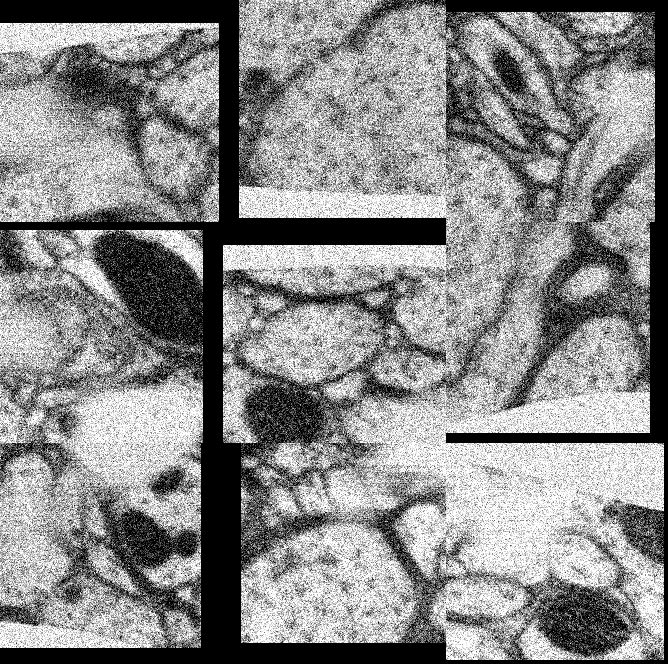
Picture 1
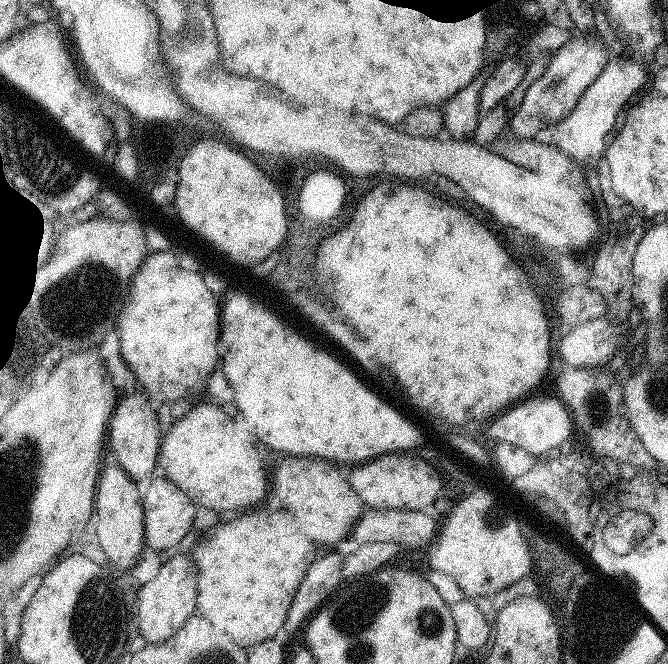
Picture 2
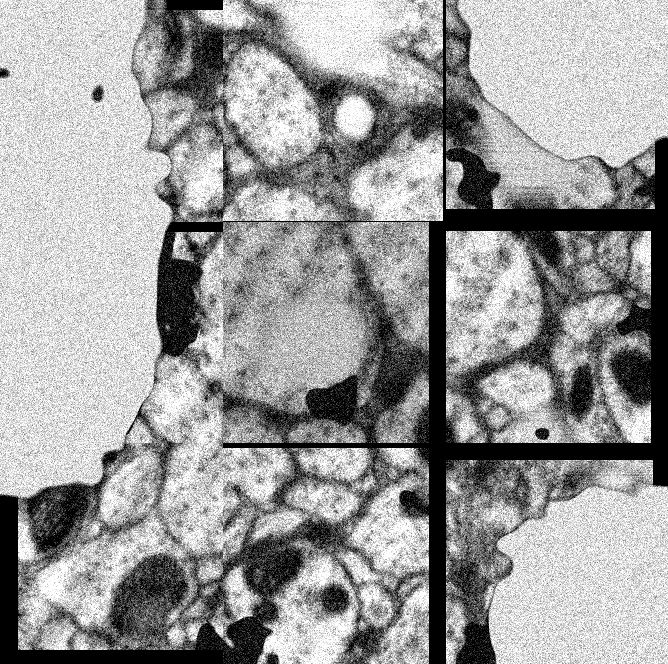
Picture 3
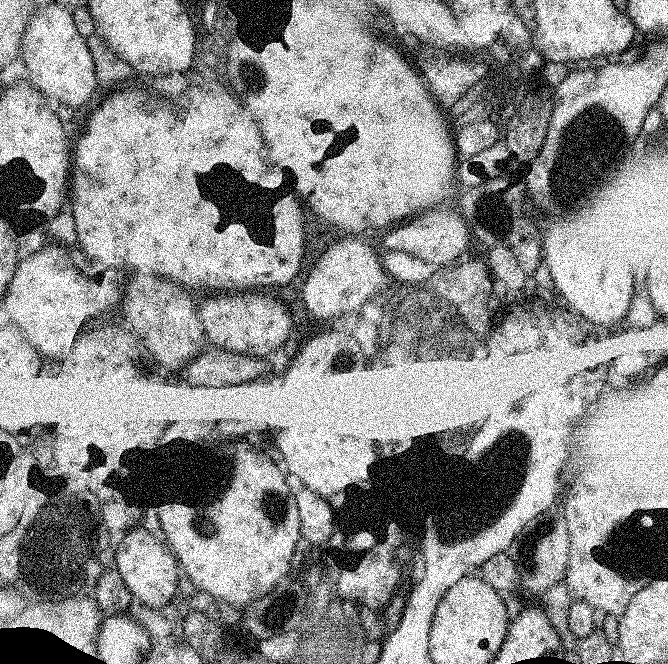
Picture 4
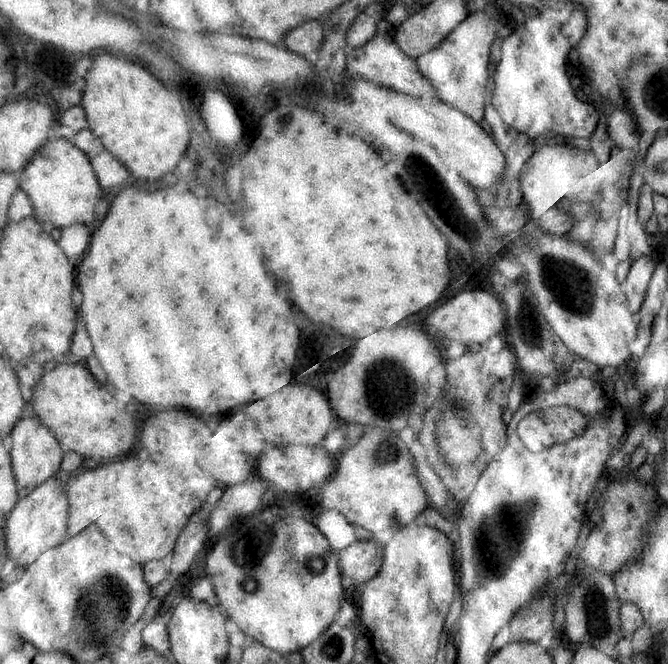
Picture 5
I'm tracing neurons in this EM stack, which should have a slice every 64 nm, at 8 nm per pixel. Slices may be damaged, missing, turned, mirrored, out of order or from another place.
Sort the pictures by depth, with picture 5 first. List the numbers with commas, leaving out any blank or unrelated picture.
5, 3, 2, 1, 4

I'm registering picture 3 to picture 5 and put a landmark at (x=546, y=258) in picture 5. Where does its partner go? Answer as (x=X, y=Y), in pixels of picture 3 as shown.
(x=610, y=340)

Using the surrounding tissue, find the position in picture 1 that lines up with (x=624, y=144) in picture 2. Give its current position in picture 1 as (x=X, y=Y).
(x=576, y=23)

